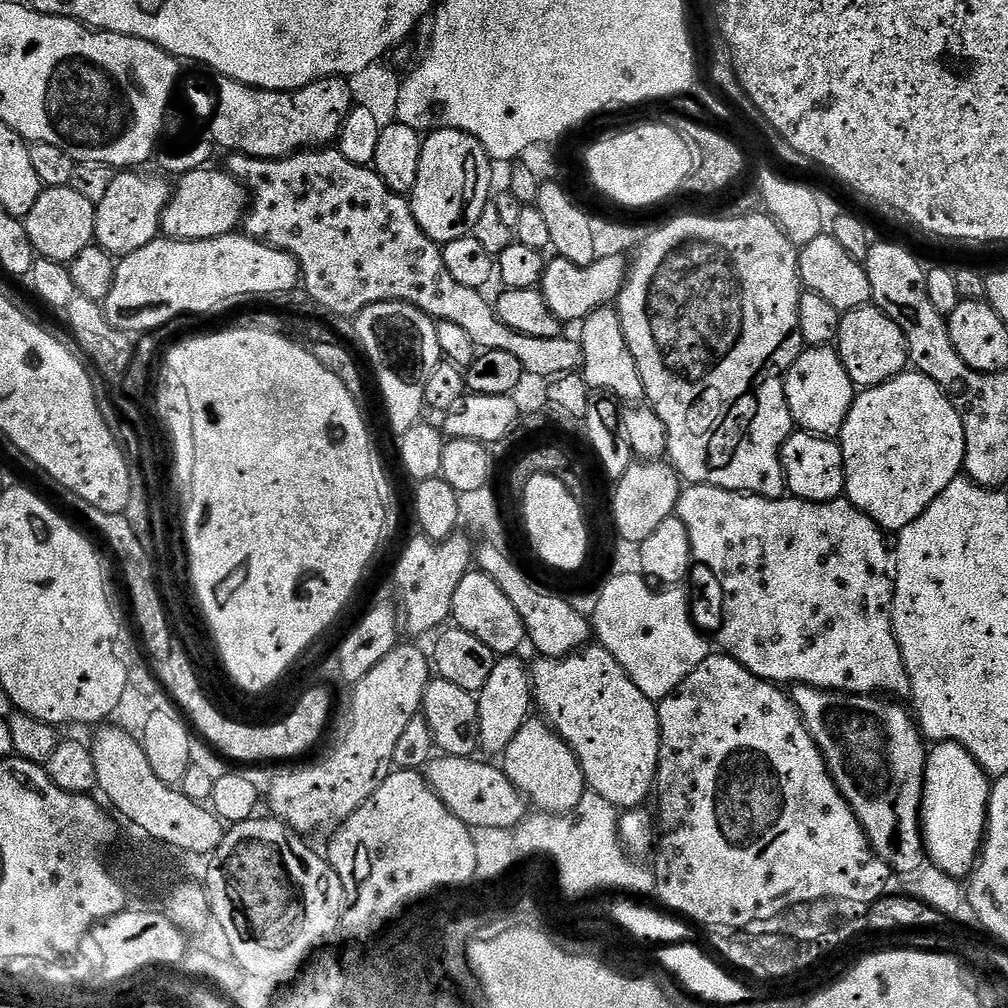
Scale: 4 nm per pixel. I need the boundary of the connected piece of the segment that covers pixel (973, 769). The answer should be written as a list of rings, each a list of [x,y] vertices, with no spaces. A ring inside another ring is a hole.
[[[939,741],[929,749],[927,765],[924,768],[924,797],[920,803],[920,835],[924,837],[927,859],[950,877],[967,877],[976,867],[988,827],[988,799],[992,797],[991,785],[988,774],[962,745]]]

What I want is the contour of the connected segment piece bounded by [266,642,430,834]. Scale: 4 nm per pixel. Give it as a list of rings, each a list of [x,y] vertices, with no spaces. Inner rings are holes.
[[[397,643],[395,648],[382,658],[351,689],[352,709],[348,712],[348,729],[340,736],[336,748],[328,752],[325,760],[316,760],[313,764],[304,764],[301,768],[296,766],[284,766],[280,773],[266,784],[266,808],[275,819],[289,824],[295,832],[309,834],[308,832],[320,832],[323,828],[335,829],[348,820],[357,810],[369,800],[378,790],[378,786],[387,778],[392,764],[394,746],[398,746],[398,738],[406,730],[410,718],[414,718],[421,711],[424,702],[424,690],[430,679],[430,660],[420,648],[412,644]]]

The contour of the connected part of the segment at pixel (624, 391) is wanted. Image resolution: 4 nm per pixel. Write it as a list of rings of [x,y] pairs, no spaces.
[[[615,307],[594,310],[579,328],[578,343],[582,357],[582,375],[589,389],[608,392],[620,402],[643,401],[645,394],[642,378],[638,374],[634,354],[630,354],[630,346],[626,346],[626,334],[622,334],[622,322]]]

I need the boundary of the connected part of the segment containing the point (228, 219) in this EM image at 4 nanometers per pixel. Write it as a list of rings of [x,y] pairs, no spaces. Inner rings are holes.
[[[205,166],[175,181],[174,191],[164,207],[160,226],[170,240],[213,240],[235,233],[246,215],[246,189],[227,171]]]

